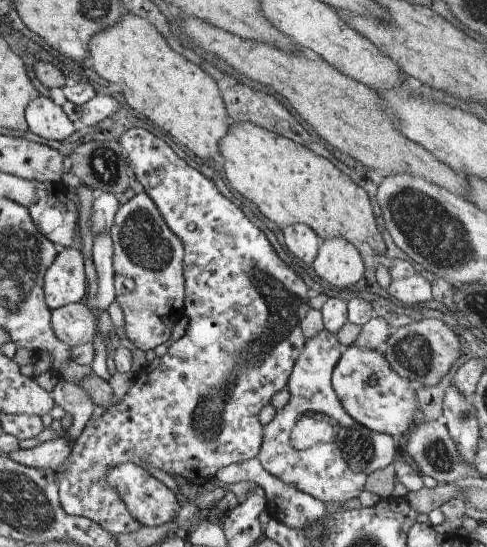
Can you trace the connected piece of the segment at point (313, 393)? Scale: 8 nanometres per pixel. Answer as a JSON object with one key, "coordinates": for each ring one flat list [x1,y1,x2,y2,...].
{"coordinates":[[325,329,316,337,308,339,307,345,304,345,304,357,300,357,300,365,296,365,296,373,291,373,290,385,287,386,290,391,290,401,276,411,270,423,263,425,263,445,257,454,260,463,268,473,324,503,346,503,358,497,364,491,364,483,368,475,378,469,390,467,396,455,396,443,392,436,380,435,360,425,344,409,342,399,335,392,331,377,345,349,337,334,329,333]]}

